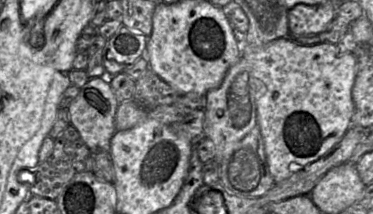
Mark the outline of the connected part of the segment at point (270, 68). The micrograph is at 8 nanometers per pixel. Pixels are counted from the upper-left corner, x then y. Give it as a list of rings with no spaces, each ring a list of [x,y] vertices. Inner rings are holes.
[[[234,30],[241,46],[241,57],[251,65],[255,78],[257,125],[264,143],[266,161],[275,183],[309,165],[332,149],[352,126],[354,102],[352,89],[357,73],[353,52],[342,51],[337,44],[320,42],[305,46],[290,37],[282,37],[256,47],[245,42],[245,34]]]

